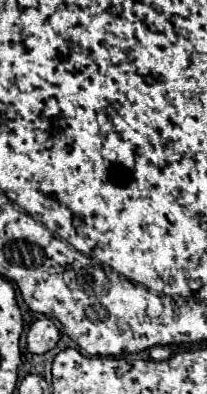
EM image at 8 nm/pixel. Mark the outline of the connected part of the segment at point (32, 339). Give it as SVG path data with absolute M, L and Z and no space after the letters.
M41 318L31 324L27 334L27 350L31 354L45 354L59 342L59 330L53 320Z

